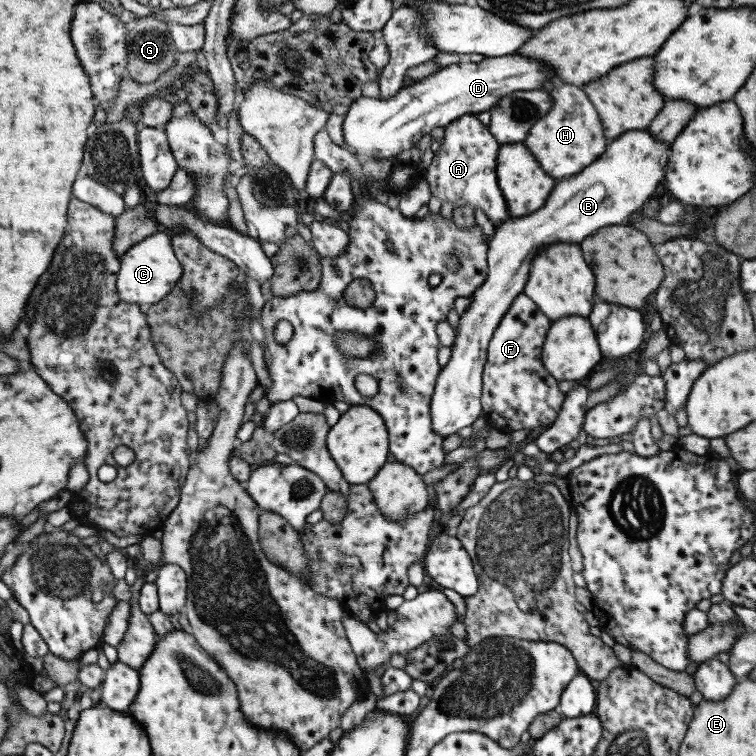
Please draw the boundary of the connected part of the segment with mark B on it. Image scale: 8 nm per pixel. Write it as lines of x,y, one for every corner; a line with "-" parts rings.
647,129
628,130
621,133
617,138
609,140
605,150
595,161
583,168
583,171
556,181
541,208
522,217
509,216
505,222
495,226
491,238
487,241
487,272
484,281
470,294
468,307
465,313
459,316
459,324
454,330
455,338
450,346
449,359
444,366
440,367
434,382
429,403
431,428
434,433
445,438
449,434
455,434
459,428
470,426
479,415
482,415
480,396
486,348
503,314
507,312
515,296
522,292
534,254
544,246
558,242
580,243
586,236
604,226
626,224
628,216
635,213
655,192
657,185
662,183
666,160
670,153
669,148
670,145
652,137

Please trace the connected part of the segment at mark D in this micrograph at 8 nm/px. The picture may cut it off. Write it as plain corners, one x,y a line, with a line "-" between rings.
515,54
451,64
417,83
405,84
389,98
356,98
342,116
344,146
351,148
361,161
395,157
401,150
409,150
424,134
430,134
433,128
444,127
467,114
488,111
502,96
514,91
543,90
541,86
547,80
549,76
543,64

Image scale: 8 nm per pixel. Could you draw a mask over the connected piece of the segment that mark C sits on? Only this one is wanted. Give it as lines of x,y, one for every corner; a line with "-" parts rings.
158,230
151,236
136,242
120,257
120,267
116,272
115,290
118,297
125,302
135,303
143,308
154,305
174,287
181,276
182,268
175,258
170,234

